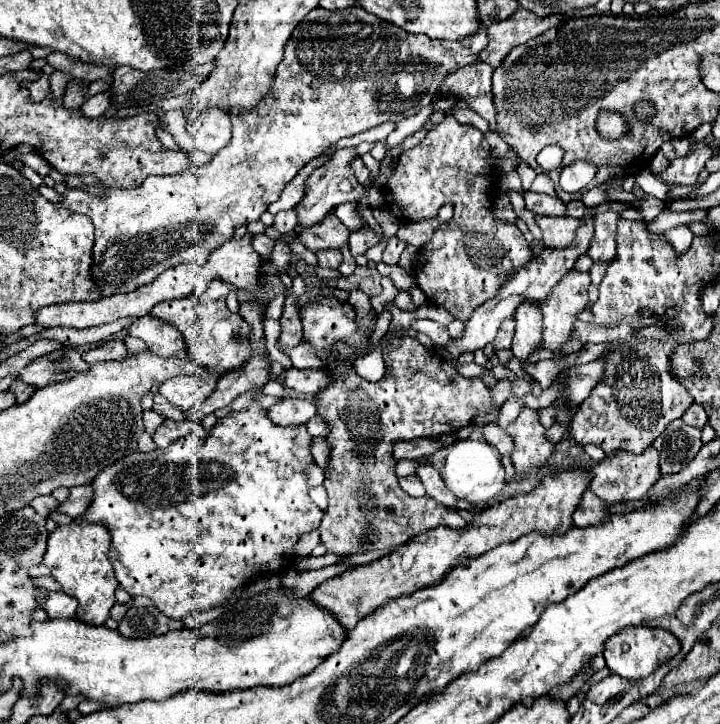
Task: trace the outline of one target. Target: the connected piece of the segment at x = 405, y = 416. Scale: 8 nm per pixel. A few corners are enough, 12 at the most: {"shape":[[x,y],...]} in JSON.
{"shape":[[417,339],[389,375],[317,395],[327,423],[329,553],[389,549],[467,522],[397,483],[393,443],[495,411]]}

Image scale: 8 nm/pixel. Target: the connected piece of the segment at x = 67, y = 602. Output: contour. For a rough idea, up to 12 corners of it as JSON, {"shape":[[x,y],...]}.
{"shape":[[47,591],[41,607],[49,619],[69,619],[77,601],[63,591]]}

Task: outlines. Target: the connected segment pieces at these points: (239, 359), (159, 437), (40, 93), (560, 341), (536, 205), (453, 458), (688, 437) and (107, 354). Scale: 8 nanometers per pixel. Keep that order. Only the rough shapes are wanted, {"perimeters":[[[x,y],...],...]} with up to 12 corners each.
{"perimeters":[[[231,288],[157,303],[151,315],[181,331],[213,373],[249,357],[249,327],[227,309]],[[167,419],[157,427],[157,447],[185,437],[193,421]],[[41,73],[38,81],[25,82],[33,101],[40,102],[50,89],[49,76]],[[569,271],[541,305],[543,347],[565,359],[589,273]],[[525,191],[525,207],[539,215],[565,215],[557,197]],[[473,437],[433,453],[429,463],[453,495],[487,505],[503,489],[499,451]],[[681,419],[653,443],[661,473],[681,471],[701,449],[701,429]],[[111,339],[83,353],[85,363],[123,359],[121,339]]]}

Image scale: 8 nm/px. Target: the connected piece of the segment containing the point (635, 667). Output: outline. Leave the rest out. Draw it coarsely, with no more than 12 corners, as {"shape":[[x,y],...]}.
{"shape":[[629,627],[607,641],[611,673],[637,681],[681,651],[665,629]]}

